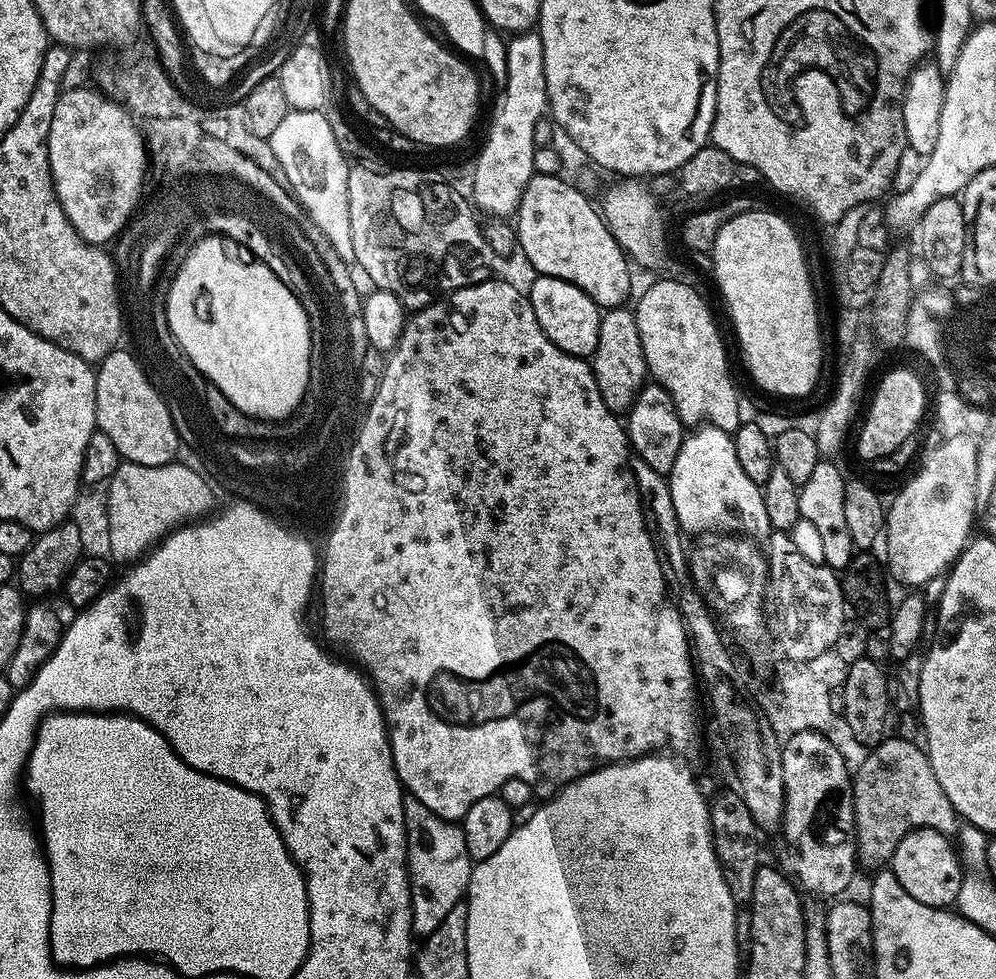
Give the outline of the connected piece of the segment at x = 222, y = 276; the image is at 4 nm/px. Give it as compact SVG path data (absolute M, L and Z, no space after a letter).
M216 235L208 236L208 243L199 244L196 252L179 261L179 268L168 285L166 307L169 328L186 358L238 410L257 420L284 422L304 403L311 362L307 307L267 265L237 258L230 254L226 244L216 243Z

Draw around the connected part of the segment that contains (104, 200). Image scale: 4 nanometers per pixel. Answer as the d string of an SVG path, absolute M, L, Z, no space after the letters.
M65 87L58 98L58 106L54 106L54 119L50 122L48 157L56 197L66 218L70 218L70 226L78 230L87 244L111 245L137 211L136 188L140 188L149 171L144 133L136 117L95 87Z

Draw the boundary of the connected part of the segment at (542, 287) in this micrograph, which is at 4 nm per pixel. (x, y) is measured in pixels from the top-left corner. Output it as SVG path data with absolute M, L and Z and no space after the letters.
M537 275L535 279L526 288L526 295L534 306L538 326L542 326L546 338L550 338L550 342L554 342L558 350L566 350L566 354L591 358L598 346L598 326L602 309L582 289L562 278Z

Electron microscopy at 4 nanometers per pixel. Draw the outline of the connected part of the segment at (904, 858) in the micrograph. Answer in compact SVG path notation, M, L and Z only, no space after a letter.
M913 828L906 833L894 850L890 867L910 898L918 898L926 906L946 909L955 905L966 871L957 845L933 828Z

